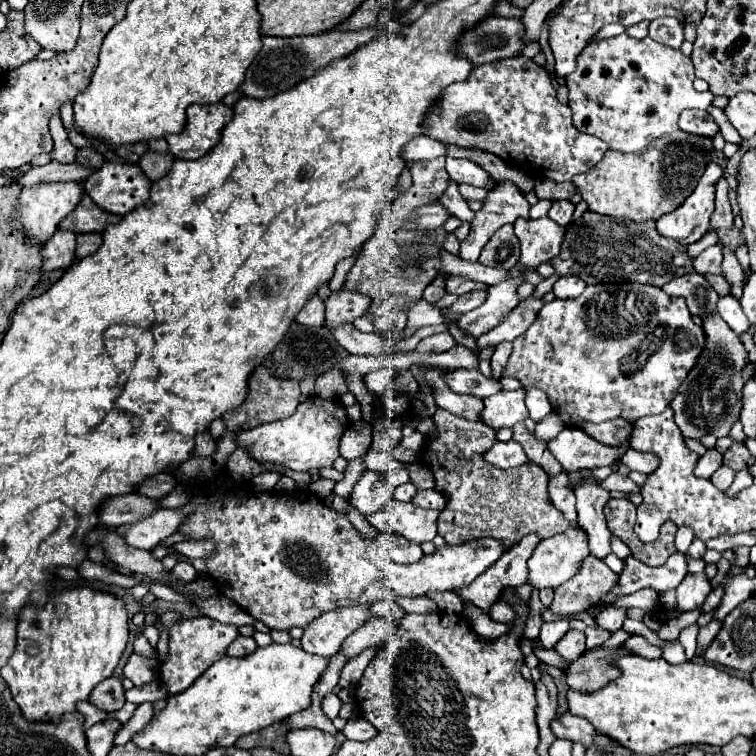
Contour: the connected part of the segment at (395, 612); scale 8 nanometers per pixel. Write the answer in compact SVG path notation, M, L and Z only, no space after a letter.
M378 601L378 603L372 603L370 613L372 613L370 619L374 619L374 617L394 617L394 619L398 619L398 617L406 615L404 609L400 609L396 605L396 601Z

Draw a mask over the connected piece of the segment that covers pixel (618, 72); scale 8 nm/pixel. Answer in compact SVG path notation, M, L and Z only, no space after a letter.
M626 33L604 39L600 43L586 45L576 61L576 71L566 77L566 87L570 91L568 105L572 109L572 119L578 131L596 135L598 139L606 141L610 149L626 151L626 153L640 153L644 151L654 139L678 131L678 115L684 109L708 109L714 101L714 95L698 93L694 87L694 65L690 57L682 55L680 49L666 47L656 43L650 37L642 41L628 37Z

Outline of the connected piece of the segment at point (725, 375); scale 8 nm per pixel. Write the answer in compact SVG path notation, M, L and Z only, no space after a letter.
M704 327L708 337L708 347L700 355L700 361L688 373L684 385L680 385L680 393L672 401L676 425L680 427L684 437L700 439L706 433L712 433L716 437L726 437L732 423L738 421L740 409L742 409L742 387L744 381L740 377L742 365L748 359L748 353L738 339L738 335L732 333L732 329L726 327Z

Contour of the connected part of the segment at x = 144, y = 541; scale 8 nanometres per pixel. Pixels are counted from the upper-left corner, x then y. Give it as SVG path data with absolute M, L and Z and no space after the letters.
M156 509L152 515L144 517L142 521L132 523L124 539L132 547L151 551L160 541L178 531L184 517L186 517L184 511L178 513L172 509Z

